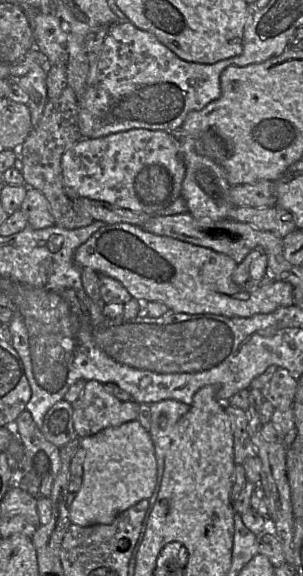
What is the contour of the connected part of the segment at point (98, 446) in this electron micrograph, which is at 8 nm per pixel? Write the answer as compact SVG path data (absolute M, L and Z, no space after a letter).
M138 420L106 428L93 436L82 437L79 444L85 450L83 481L69 507L69 518L72 524L82 527L109 525L120 513L144 499L150 499L156 486L157 462L151 435Z

